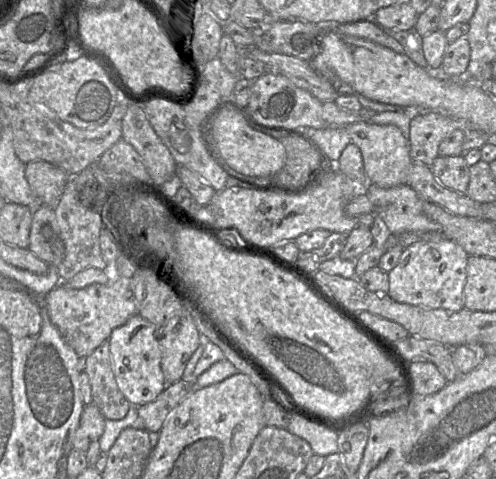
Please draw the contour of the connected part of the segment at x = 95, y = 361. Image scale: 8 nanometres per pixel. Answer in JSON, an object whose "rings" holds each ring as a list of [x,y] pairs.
{"rings":[[[108,340],[84,358],[83,372],[88,375],[92,403],[106,420],[121,420],[130,410],[130,403],[119,390],[111,367]]]}

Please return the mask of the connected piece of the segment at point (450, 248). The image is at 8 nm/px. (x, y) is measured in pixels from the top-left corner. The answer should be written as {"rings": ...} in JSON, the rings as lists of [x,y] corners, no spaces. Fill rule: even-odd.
{"rings":[[[447,237],[413,243],[403,249],[398,264],[388,272],[387,293],[400,303],[458,312],[464,308],[468,257],[459,244]]]}

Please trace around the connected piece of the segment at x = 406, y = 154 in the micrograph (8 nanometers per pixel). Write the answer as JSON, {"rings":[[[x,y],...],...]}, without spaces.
{"rings":[[[356,122],[345,127],[351,142],[359,147],[369,184],[389,188],[407,183],[412,165],[409,139],[394,125],[378,125],[371,122]]]}

